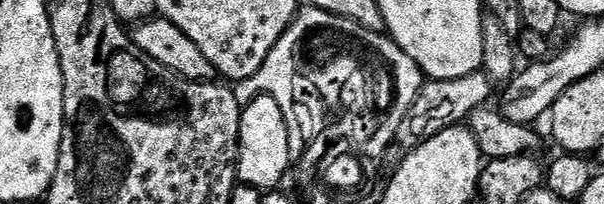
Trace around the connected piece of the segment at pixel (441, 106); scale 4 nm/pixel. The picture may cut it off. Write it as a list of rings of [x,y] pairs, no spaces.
[[[482,70],[472,72],[468,76],[460,76],[456,80],[427,81],[415,98],[415,102],[408,108],[397,129],[395,138],[390,146],[385,147],[385,154],[380,159],[380,165],[387,172],[393,172],[400,168],[400,164],[414,149],[444,132],[450,126],[461,126],[470,117],[470,113],[487,105],[491,100],[490,93],[496,90],[495,83],[490,81],[489,75]]]

